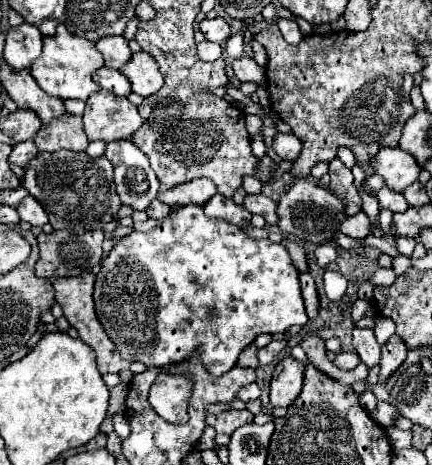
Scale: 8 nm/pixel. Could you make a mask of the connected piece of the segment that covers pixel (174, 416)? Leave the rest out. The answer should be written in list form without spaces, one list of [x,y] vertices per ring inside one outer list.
[[[159,373],[149,389],[149,403],[165,421],[187,421],[191,393],[193,379],[189,375]]]

